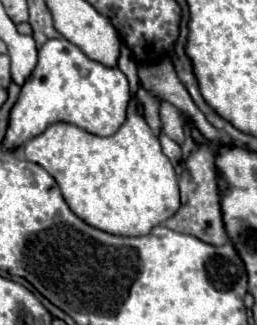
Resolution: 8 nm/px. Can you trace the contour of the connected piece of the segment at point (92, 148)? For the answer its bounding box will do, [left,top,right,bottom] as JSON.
[23,100,179,236]

